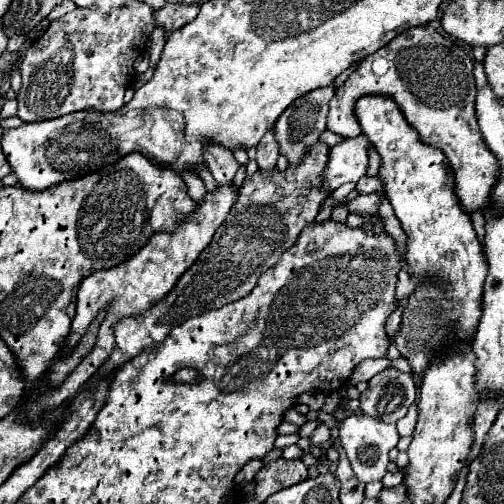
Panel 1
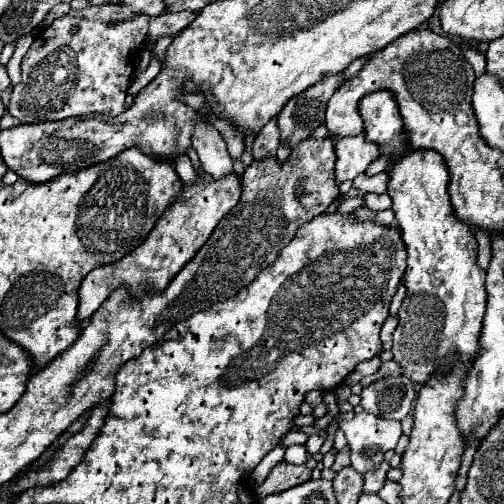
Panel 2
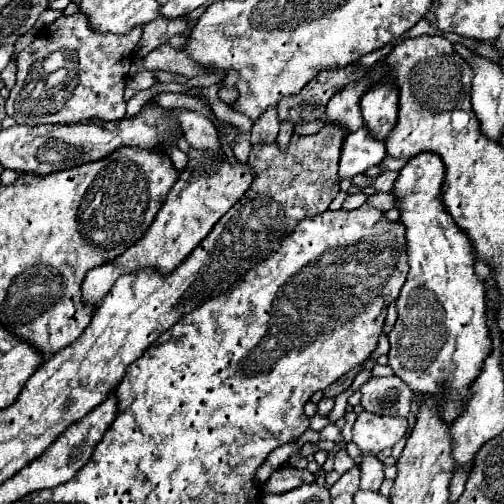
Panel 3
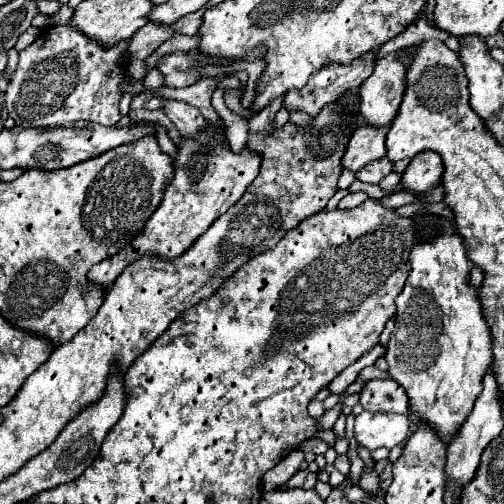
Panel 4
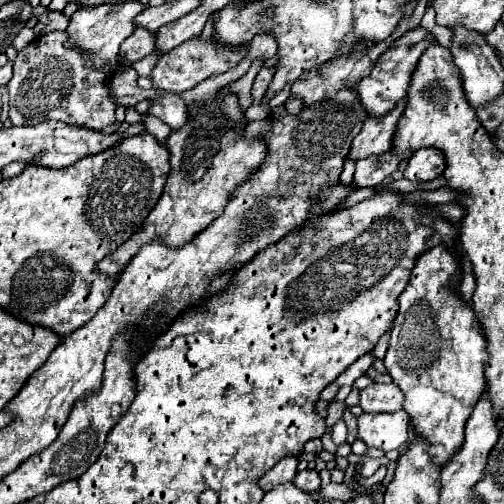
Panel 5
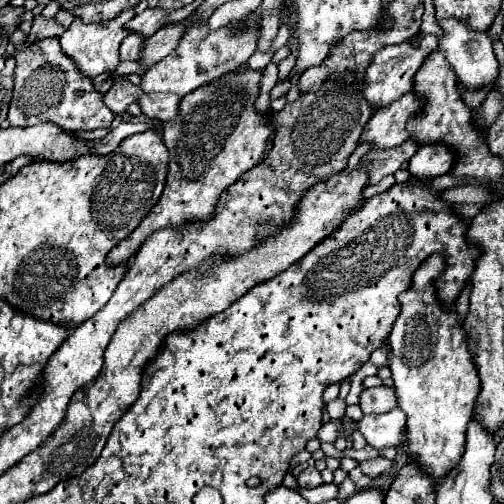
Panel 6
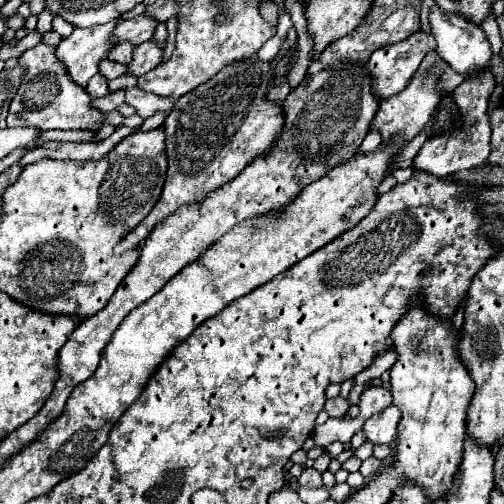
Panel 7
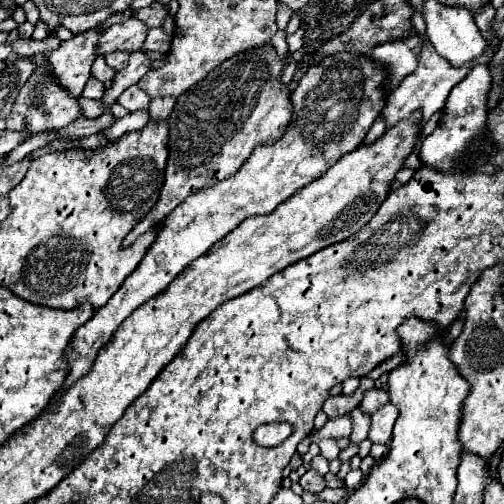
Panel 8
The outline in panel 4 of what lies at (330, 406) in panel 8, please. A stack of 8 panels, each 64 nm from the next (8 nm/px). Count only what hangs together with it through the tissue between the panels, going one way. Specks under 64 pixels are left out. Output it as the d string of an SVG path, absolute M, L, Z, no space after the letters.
M336 404L336 406L330 408L330 410L326 410L326 414L320 418L320 426L322 426L322 430L330 430L332 424L338 420L340 414L342 414L342 406L340 406L340 404Z

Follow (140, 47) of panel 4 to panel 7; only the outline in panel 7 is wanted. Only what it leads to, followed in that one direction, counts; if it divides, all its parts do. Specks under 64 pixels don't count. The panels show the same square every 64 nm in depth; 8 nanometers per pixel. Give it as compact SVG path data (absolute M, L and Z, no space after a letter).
M118 44L108 52L108 60L112 62L120 62L120 64L128 64L132 60L132 46L130 44Z

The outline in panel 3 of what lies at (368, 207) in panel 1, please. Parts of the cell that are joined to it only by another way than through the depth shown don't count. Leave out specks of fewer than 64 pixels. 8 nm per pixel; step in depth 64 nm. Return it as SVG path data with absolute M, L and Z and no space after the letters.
M378 192L378 194L374 194L374 196L368 196L368 204L372 204L374 208L386 212L397 207L397 200L392 192L388 192L388 194L380 194L380 192Z

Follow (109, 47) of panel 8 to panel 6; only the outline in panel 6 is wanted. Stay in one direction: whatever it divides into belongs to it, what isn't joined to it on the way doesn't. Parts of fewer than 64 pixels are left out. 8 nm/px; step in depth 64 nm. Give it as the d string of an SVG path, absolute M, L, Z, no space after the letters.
M146 8L142 14L134 16L134 18L126 24L126 28L128 28L130 32L134 32L134 34L140 34L140 36L148 38L148 36L152 36L154 32L158 32L168 18L170 18L170 14L164 12L164 10L160 10L160 8Z

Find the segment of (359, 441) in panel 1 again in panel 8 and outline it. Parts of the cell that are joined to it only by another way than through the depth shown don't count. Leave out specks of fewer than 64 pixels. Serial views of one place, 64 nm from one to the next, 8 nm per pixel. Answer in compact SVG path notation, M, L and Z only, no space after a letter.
M388 402L372 414L372 424L370 424L368 438L372 442L378 442L378 444L390 444L394 422L396 422L396 406Z

